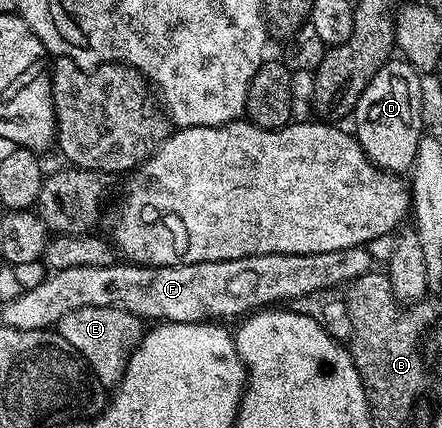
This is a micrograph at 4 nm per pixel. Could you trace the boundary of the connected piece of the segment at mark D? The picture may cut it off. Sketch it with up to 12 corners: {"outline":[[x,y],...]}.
{"outline":[[391,59],[364,87],[352,132],[375,169],[416,159],[423,74]]}

